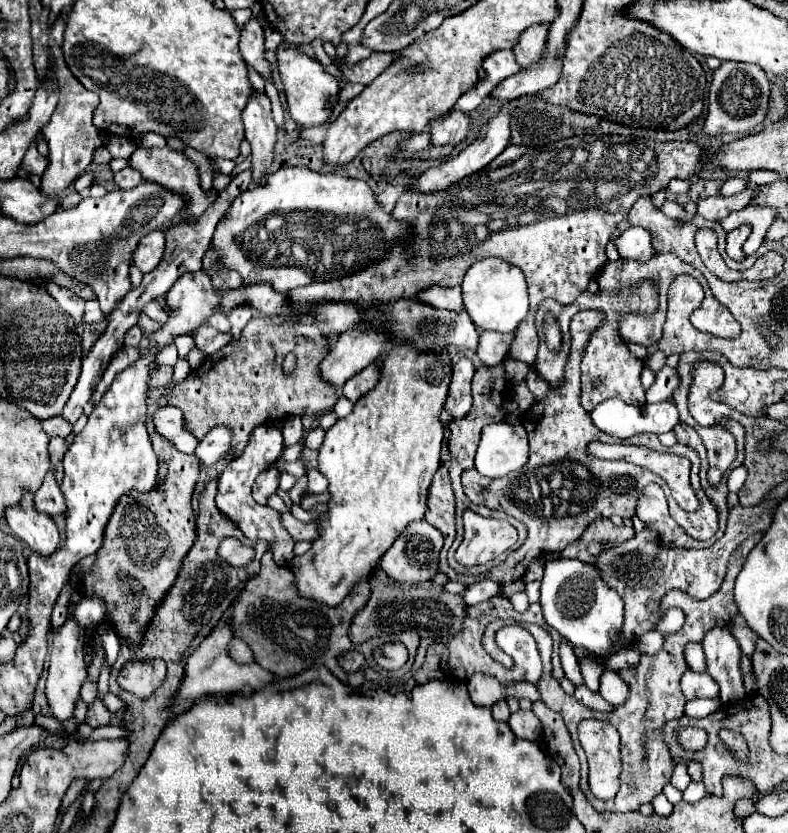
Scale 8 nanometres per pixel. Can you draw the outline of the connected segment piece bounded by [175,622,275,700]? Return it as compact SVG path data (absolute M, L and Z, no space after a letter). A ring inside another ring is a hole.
M223 622L219 624L219 628L215 628L203 642L197 650L193 650L189 656L187 656L187 664L185 664L185 674L183 674L183 680L181 680L181 686L175 694L177 700L195 700L197 696L203 696L203 694L225 694L225 692L239 692L245 684L253 686L253 690L261 688L263 684L275 680L275 676L271 672L265 672L261 666L257 664L235 664L225 648L229 644L229 640L233 638L233 632L229 628L229 622Z

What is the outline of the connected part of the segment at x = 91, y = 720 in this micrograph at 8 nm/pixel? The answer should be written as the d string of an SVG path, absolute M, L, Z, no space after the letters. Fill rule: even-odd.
M95 700L91 706L89 706L89 712L87 712L87 724L89 726L93 726L93 728L99 728L99 726L105 726L105 724L109 724L109 718L111 718L111 714L109 714L109 710L103 706L103 702L101 700Z

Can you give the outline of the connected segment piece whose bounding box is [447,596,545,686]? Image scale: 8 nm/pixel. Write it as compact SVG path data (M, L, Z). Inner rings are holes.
M493 596L493 598L489 598L489 600L485 600L485 602L477 604L477 606L471 606L471 608L465 610L465 618L463 618L463 628L461 628L461 632L453 634L453 636L449 638L449 642L447 642L447 648L449 648L449 670L451 670L451 674L457 676L457 678L461 678L461 680L467 680L467 678L471 678L475 672L483 672L483 674L495 676L503 686L507 686L507 684L511 684L511 682L537 682L541 672L537 672L537 674L531 674L531 672L529 672L527 676L521 676L519 670L507 670L507 668L503 668L499 662L495 662L493 658L489 658L489 654L483 650L483 646L481 646L483 630L485 630L485 626L487 626L489 622L493 622L493 620L497 620L497 618L513 618L513 620L517 620L517 622L533 622L533 624L545 628L545 620L543 620L543 616L541 616L541 606L539 606L539 604L529 604L527 612L523 612L523 614L517 612L517 610L513 610L511 602L509 602L505 596Z

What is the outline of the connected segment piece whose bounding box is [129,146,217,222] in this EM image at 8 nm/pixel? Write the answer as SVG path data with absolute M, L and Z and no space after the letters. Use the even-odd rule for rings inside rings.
M163 146L163 148L137 148L137 150L131 154L129 164L131 164L133 168L137 168L145 180L159 182L159 184L163 184L163 186L169 188L169 190L177 190L177 192L185 194L185 196L191 200L191 202L187 204L187 214L189 214L187 222L195 222L197 216L201 216L203 210L207 210L207 206L209 206L211 202L215 202L215 198L217 198L217 192L205 194L205 192L201 190L197 166L195 166L183 152L177 152L177 150L173 150L171 146Z

